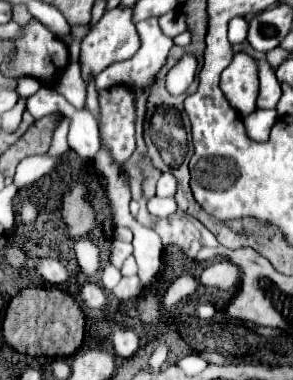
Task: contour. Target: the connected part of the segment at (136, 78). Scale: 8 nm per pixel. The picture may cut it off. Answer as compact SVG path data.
M149 18L139 22L137 32L141 38L139 52L131 60L117 62L105 68L95 80L97 92L111 88L111 84L127 84L143 88L147 84L147 78L153 78L157 70L165 64L173 40L163 34L159 18Z

